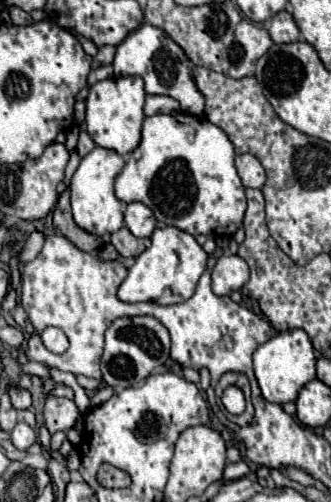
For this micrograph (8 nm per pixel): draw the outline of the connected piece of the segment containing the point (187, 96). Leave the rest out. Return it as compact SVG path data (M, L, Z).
M142 23L134 31L126 35L126 39L116 47L116 55L112 61L114 75L124 77L124 75L140 75L144 79L144 89L146 93L152 95L170 95L174 97L182 111L190 115L202 115L204 111L204 97L194 85L192 73L190 73L190 61L184 55L184 51L158 27Z

